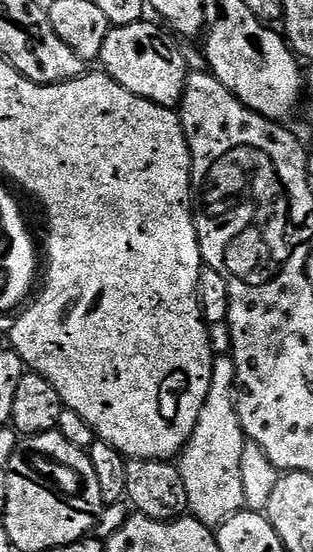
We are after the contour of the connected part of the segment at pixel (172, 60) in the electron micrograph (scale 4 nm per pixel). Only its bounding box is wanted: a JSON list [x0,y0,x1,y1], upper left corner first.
[98,21,189,109]

